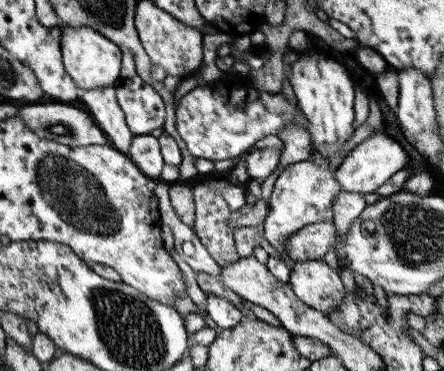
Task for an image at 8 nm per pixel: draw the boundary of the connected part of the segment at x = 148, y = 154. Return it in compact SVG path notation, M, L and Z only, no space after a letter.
M151 134L133 136L128 156L148 177L159 180L165 165L159 140Z

